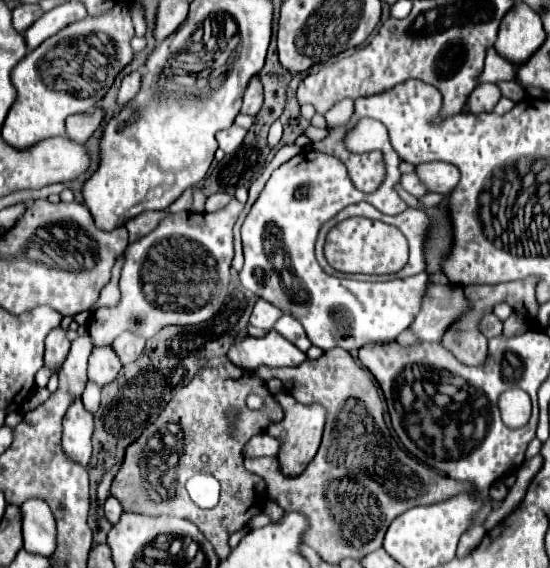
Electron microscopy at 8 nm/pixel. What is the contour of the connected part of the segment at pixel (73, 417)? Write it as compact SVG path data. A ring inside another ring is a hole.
M75 401L63 417L63 453L67 459L77 461L87 469L91 461L91 435L93 435L93 415L85 411L81 401Z

